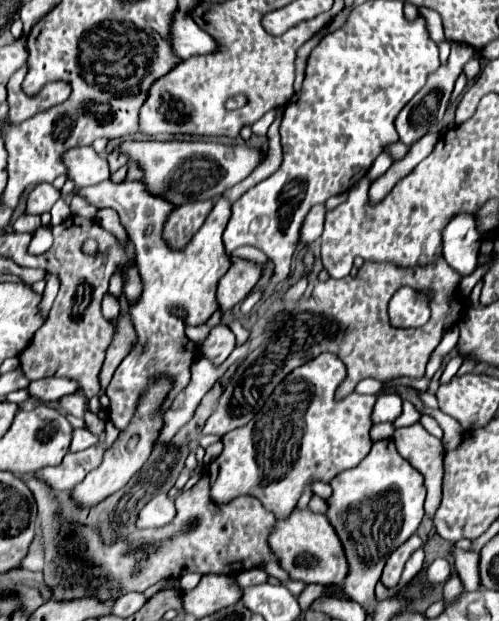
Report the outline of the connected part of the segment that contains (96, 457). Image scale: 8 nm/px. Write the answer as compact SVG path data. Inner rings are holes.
M100 442L100 446L82 450L82 452L68 452L62 460L62 464L58 466L48 466L44 470L38 472L38 476L48 482L50 486L54 486L56 490L72 490L76 484L80 484L86 474L94 468L100 466L102 462L102 452L104 452L104 444Z

